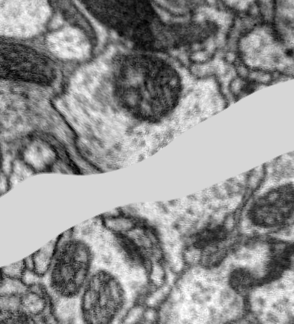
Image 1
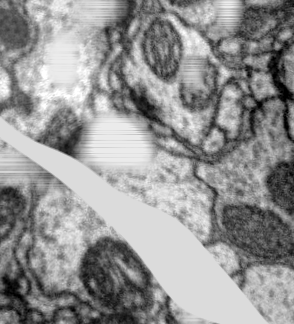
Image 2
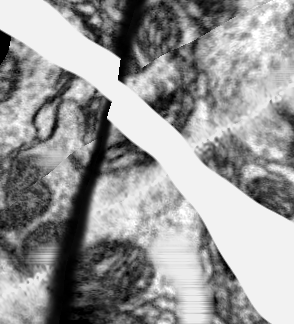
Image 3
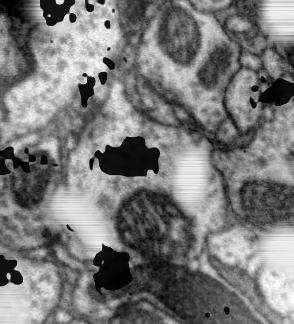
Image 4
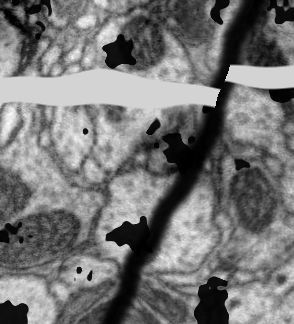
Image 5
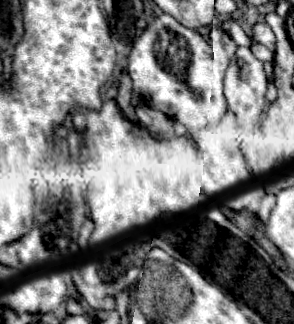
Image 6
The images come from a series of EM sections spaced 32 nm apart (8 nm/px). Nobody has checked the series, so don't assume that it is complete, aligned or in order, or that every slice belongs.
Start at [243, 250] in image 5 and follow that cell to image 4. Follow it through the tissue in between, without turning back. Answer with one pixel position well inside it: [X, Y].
[20, 218]

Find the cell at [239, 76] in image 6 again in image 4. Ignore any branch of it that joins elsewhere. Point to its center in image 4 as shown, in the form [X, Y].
[244, 103]

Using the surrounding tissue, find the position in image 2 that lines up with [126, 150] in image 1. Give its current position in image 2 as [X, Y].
[152, 178]

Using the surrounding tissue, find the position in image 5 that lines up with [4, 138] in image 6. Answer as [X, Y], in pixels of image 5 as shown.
[277, 126]

